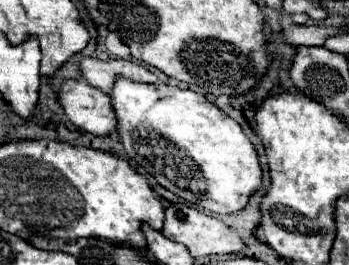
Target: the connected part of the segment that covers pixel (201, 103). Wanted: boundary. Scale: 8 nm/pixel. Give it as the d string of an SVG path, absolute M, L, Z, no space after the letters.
M120 78L110 98L128 158L190 206L234 214L246 208L250 196L262 186L262 166L252 142L238 122L208 102L204 94L182 86L138 84Z

